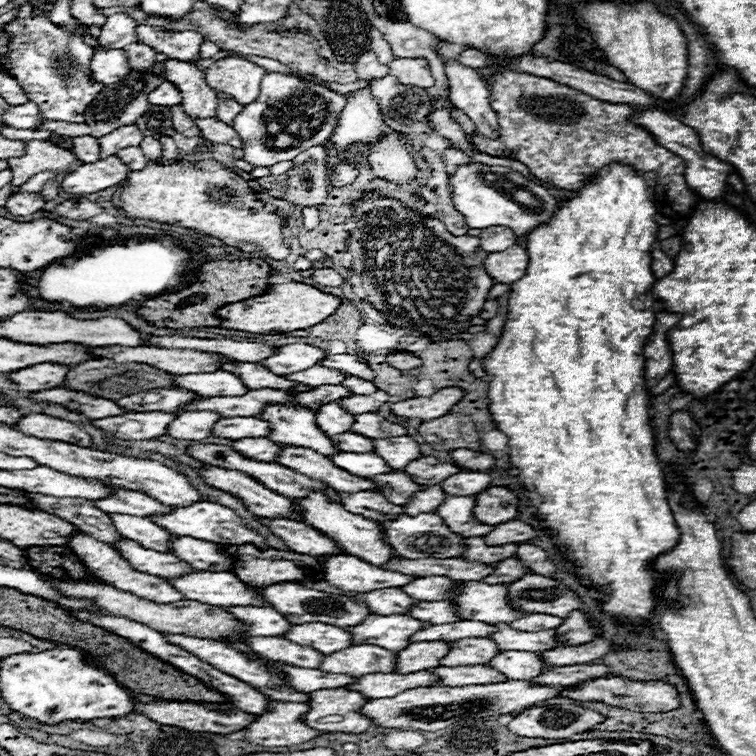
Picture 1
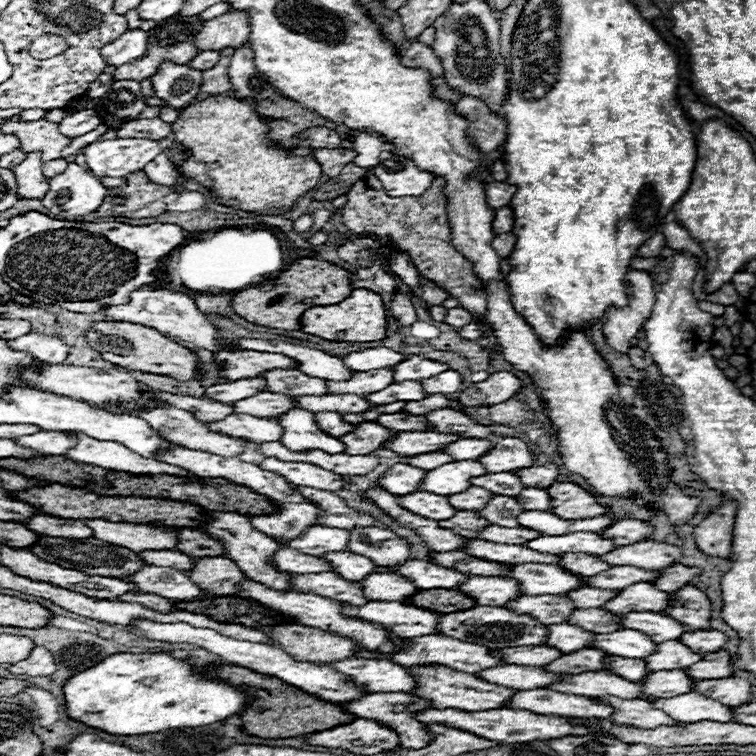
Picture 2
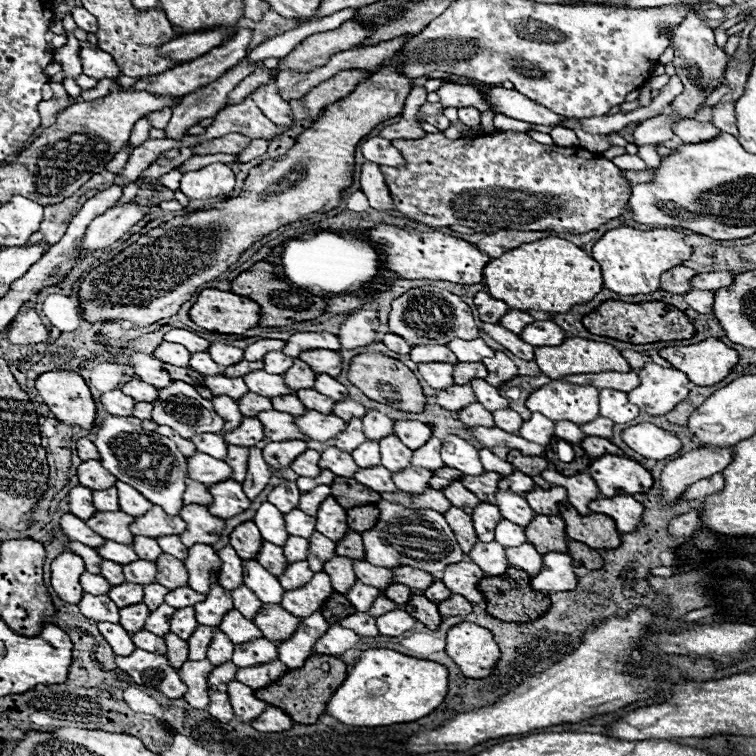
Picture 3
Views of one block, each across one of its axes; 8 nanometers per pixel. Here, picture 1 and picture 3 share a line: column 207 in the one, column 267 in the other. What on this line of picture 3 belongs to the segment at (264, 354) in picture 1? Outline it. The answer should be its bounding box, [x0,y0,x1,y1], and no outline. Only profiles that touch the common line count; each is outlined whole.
[244,340,284,362]

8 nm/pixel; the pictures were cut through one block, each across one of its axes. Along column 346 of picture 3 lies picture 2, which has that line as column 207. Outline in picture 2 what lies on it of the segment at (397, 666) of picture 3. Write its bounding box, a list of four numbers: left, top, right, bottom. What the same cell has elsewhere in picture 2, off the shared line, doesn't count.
[64,652,250,736]

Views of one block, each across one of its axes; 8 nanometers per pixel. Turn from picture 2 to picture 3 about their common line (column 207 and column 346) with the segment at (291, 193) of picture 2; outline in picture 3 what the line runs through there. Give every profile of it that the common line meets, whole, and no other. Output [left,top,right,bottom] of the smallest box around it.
[78,66,412,328]

